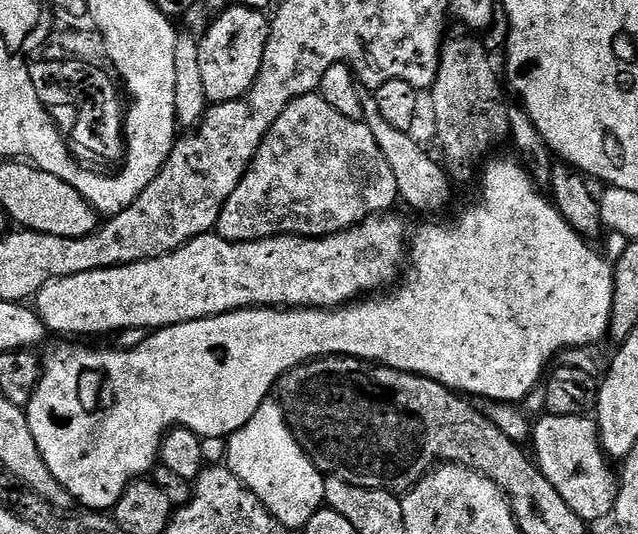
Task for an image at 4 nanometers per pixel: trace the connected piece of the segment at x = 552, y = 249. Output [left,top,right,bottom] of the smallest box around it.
[25,157,615,512]

